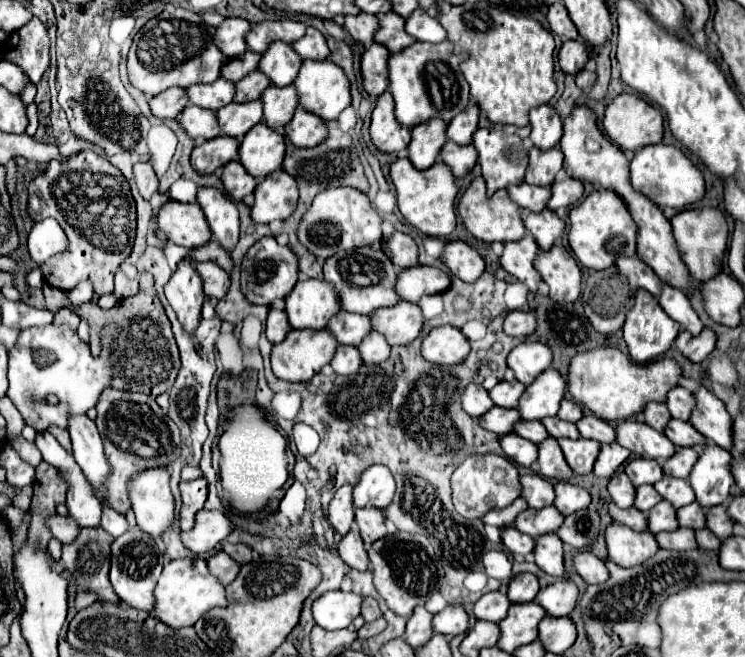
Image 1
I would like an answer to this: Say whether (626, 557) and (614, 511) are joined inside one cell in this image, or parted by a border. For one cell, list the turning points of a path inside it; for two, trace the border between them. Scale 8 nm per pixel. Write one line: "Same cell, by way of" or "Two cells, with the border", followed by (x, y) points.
Two cells, with the border (612, 522), (620, 523), (621, 525), (626, 525), (627, 527), (633, 529), (633, 531), (648, 530)

